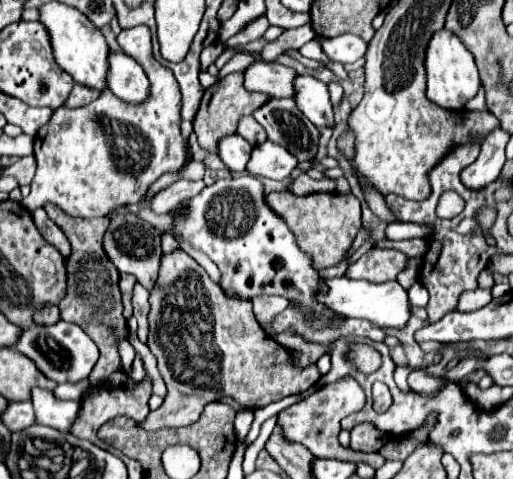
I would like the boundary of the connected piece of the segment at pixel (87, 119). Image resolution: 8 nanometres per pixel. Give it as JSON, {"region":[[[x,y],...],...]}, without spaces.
{"region":[[[137,25],[131,29],[123,29],[117,35],[121,49],[133,57],[147,73],[151,81],[151,97],[143,105],[127,105],[113,97],[109,89],[103,89],[101,95],[85,107],[55,109],[53,117],[47,125],[43,125],[35,137],[35,159],[37,159],[37,173],[31,183],[31,193],[21,201],[29,211],[37,207],[45,207],[53,203],[61,207],[67,215],[73,217],[103,217],[111,213],[117,205],[123,203],[139,203],[145,197],[147,187],[167,171],[177,171],[185,165],[187,159],[187,141],[181,135],[181,91],[179,83],[171,69],[163,67],[155,61],[151,53],[151,31],[147,25]]]}

